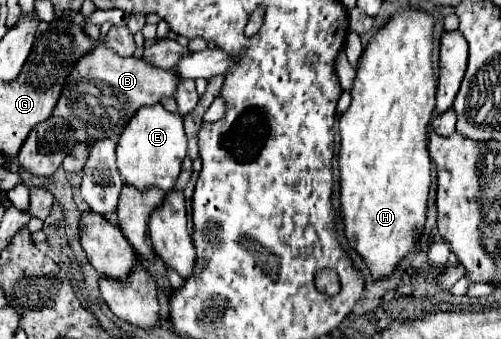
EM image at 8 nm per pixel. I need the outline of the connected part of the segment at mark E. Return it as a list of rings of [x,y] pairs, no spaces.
[[[161,103],[155,107],[139,109],[139,115],[127,123],[127,131],[119,137],[117,143],[117,167],[125,183],[145,191],[151,187],[163,189],[165,193],[173,189],[181,161],[187,155],[187,137],[183,131],[183,119],[177,113],[169,113]]]

